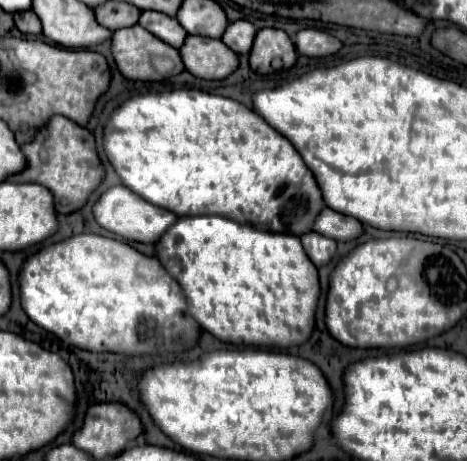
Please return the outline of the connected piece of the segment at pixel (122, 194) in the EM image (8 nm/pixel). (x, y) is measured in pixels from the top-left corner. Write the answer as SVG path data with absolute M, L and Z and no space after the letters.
M115 185L115 187L107 189L97 199L97 203L93 205L93 217L103 229L107 229L123 239L133 239L133 241L141 241L141 243L155 243L157 237L161 237L165 233L165 229L169 225L173 225L173 221L177 221L175 213L161 209L157 205L151 205L149 201L141 199L139 195L135 195L133 191L129 191L123 185Z

